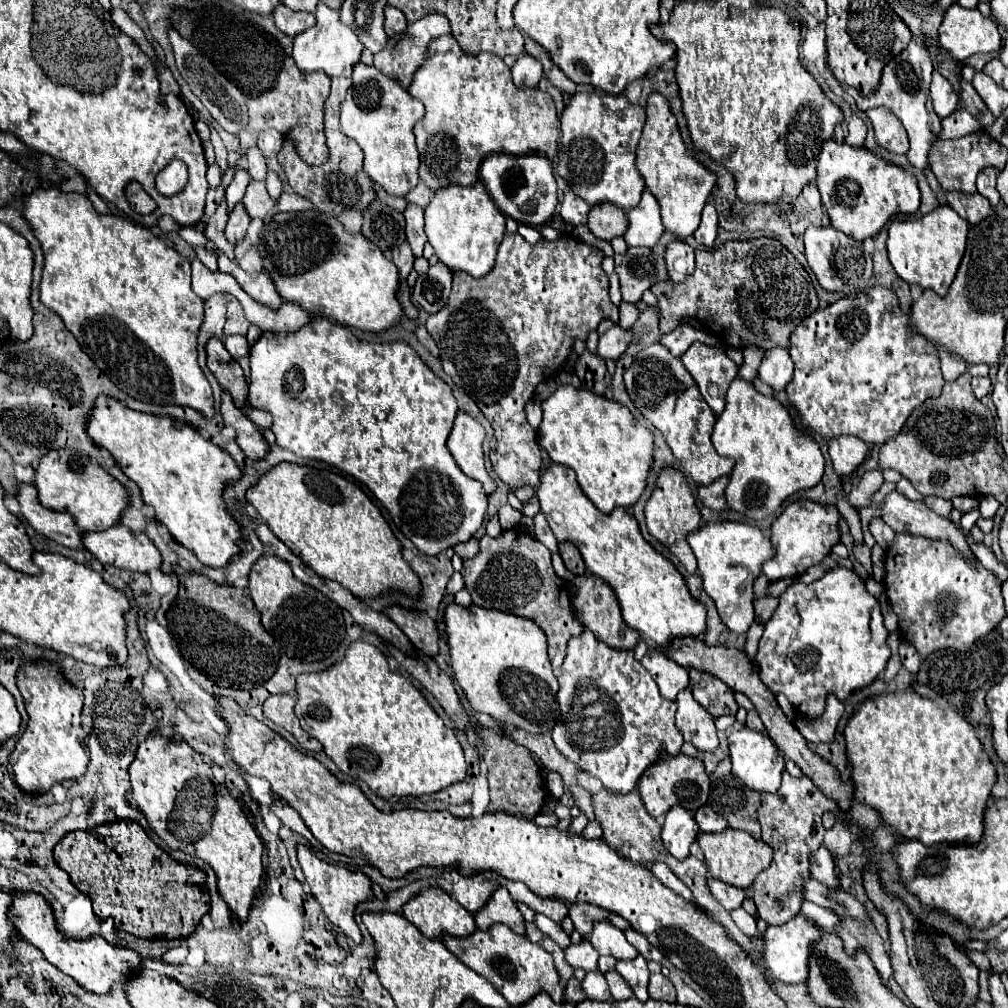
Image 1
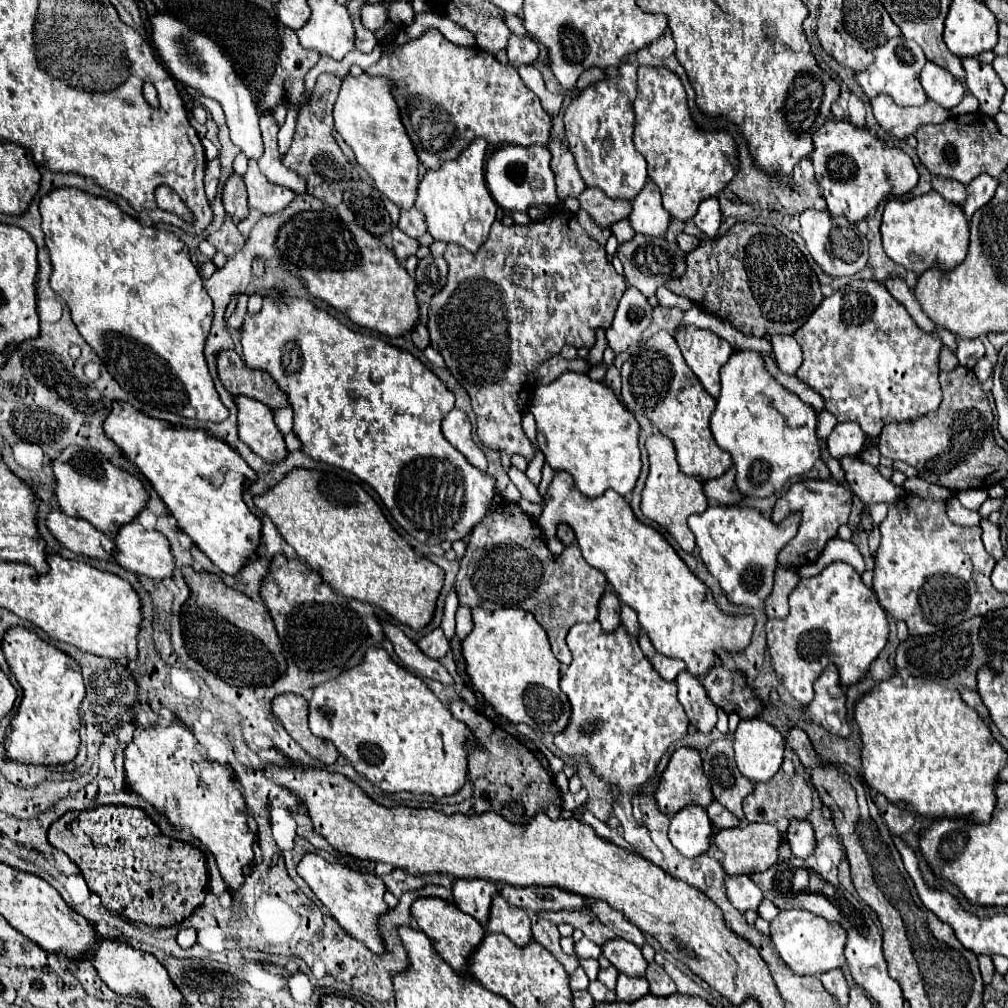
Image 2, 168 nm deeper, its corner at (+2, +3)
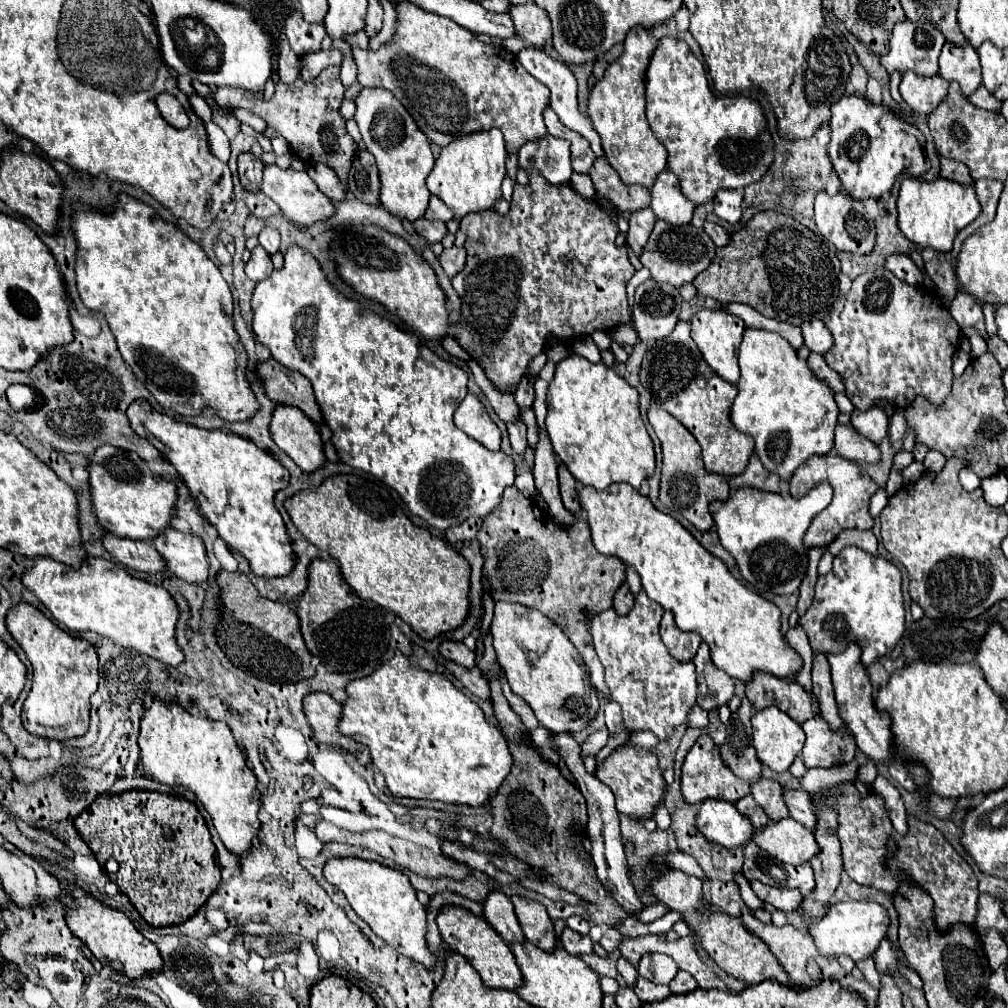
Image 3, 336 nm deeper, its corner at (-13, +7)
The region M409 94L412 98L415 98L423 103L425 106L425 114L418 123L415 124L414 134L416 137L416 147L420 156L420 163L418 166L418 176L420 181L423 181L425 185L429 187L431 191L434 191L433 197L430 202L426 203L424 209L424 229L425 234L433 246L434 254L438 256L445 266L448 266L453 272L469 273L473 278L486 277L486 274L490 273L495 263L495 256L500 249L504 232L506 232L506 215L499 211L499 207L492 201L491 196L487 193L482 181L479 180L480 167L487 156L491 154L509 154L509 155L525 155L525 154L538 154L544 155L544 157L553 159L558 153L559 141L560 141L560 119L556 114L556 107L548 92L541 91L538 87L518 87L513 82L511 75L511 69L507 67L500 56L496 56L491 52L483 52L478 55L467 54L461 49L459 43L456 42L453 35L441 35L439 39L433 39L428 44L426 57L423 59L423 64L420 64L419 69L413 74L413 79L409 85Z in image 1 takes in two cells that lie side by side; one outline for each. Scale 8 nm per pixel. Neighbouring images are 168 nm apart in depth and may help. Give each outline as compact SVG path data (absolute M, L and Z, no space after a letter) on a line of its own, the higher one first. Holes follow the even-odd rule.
M441 35L428 44L423 64L413 74L409 94L423 103L425 114L415 124L416 147L420 156L418 176L431 191L449 185L471 186L479 180L480 167L491 154L525 155L538 154L553 159L558 153L560 119L548 92L538 87L518 87L513 82L511 69L500 56L491 52L478 55L467 54L453 35Z
M478 180L471 186L449 185L434 191L424 209L424 229L434 254L448 269L481 278L493 268L506 232L505 218L482 181Z

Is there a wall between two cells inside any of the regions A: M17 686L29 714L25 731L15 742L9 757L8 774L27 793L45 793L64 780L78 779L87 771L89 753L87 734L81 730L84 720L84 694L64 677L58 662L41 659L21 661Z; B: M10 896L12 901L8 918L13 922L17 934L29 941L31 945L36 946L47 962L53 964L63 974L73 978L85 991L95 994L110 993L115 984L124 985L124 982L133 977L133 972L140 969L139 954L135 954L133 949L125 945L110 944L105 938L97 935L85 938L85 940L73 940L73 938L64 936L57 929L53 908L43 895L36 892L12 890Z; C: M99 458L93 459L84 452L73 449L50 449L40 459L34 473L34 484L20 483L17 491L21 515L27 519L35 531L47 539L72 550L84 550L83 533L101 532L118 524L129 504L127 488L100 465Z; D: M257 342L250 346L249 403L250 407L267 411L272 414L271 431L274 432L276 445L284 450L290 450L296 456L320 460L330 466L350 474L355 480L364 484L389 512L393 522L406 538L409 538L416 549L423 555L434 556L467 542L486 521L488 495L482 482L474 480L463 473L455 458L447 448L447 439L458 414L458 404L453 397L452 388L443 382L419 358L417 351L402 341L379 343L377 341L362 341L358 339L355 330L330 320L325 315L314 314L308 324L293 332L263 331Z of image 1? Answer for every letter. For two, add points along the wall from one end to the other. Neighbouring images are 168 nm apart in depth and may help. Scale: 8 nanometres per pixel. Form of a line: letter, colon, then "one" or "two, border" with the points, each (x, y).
A: one
B: one
C: two, border (34, 484), (37, 491), (37, 499), (43, 505), (50, 509), (70, 513), (84, 532)
D: one

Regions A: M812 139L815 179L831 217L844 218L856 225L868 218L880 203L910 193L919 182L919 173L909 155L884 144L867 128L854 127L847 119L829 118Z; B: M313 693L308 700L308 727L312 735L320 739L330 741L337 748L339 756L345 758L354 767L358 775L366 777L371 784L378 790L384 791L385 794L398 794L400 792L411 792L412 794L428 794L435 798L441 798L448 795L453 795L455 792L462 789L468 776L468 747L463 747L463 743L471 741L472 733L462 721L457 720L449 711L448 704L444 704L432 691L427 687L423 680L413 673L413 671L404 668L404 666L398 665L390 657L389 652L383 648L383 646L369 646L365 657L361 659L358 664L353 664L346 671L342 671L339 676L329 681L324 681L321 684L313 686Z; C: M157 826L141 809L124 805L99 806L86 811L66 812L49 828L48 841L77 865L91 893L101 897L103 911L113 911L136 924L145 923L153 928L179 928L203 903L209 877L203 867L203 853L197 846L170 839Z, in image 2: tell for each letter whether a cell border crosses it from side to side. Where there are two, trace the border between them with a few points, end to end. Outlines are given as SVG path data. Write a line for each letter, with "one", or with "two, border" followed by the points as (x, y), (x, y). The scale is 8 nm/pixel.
A: one
B: one
C: one

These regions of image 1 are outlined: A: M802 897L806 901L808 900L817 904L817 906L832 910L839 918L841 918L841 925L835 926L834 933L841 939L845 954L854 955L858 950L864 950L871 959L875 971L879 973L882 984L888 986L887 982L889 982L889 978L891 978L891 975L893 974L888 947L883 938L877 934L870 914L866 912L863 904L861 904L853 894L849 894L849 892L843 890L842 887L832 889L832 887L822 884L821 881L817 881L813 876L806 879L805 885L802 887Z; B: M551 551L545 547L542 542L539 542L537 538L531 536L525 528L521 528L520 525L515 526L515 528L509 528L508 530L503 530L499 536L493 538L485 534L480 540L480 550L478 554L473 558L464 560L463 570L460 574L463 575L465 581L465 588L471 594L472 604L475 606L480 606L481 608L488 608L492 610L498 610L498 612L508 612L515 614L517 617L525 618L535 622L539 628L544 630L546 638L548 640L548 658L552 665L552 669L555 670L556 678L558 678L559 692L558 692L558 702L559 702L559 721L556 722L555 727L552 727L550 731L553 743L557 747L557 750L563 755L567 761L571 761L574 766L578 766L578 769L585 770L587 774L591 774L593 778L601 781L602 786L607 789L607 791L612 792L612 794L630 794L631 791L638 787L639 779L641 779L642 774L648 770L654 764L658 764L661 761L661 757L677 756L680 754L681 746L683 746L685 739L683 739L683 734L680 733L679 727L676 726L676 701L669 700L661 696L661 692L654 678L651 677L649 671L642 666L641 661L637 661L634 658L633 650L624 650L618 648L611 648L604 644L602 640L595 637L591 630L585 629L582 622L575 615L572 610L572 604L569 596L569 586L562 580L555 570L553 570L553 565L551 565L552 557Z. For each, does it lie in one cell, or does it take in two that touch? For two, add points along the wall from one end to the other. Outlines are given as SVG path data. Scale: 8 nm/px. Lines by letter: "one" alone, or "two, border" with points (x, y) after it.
A: one
B: two, border (586, 629), (568, 640), (562, 664), (555, 670)

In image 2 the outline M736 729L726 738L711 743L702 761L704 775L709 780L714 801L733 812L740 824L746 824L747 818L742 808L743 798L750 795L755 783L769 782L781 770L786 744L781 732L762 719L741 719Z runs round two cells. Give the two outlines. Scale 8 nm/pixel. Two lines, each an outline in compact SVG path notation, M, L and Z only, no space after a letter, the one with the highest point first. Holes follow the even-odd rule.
M758 718L741 719L736 729L731 736L738 771L754 784L769 782L781 770L784 761L786 744L783 735L778 729Z
M727 735L726 738L711 743L702 761L704 775L709 780L714 801L733 812L740 824L746 824L742 801L753 791L754 783L738 771L732 736Z

